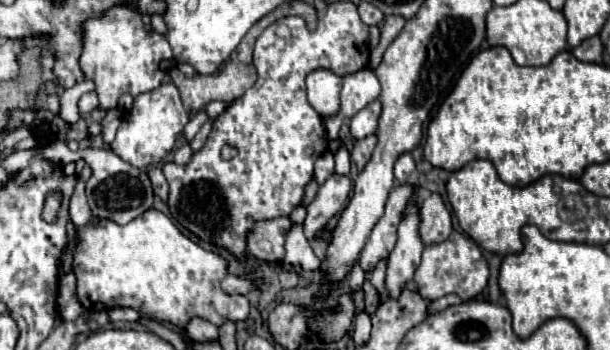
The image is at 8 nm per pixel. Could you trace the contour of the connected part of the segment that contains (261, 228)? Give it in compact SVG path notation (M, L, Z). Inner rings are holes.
M277 218L257 224L247 240L247 250L265 262L283 262L285 258L285 236L293 228L291 218Z

